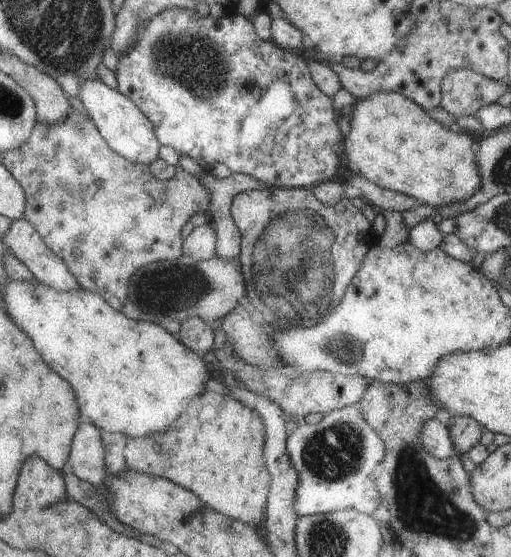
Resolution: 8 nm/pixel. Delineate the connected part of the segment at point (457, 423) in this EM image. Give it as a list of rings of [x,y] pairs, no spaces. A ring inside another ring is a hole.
[[[450,415],[446,426],[457,455],[468,453],[484,432],[481,425],[468,416]]]

